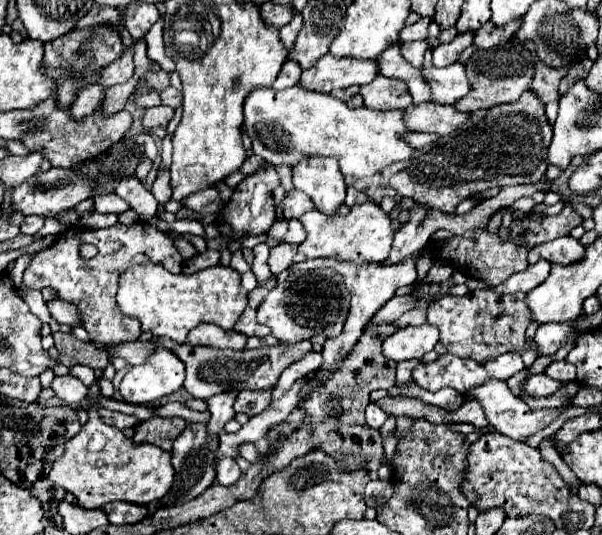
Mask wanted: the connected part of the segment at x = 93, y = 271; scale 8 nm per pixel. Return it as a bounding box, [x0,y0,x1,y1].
[22,221,184,345]

